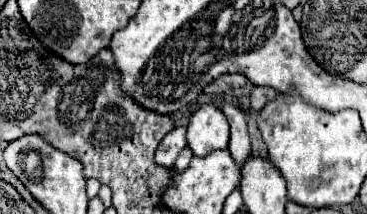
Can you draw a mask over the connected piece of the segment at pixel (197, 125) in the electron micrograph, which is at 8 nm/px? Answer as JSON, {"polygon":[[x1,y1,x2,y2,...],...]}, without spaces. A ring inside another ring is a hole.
{"polygon":[[213,104,201,106,187,126,187,142,195,156,207,156,229,146,229,124]]}

